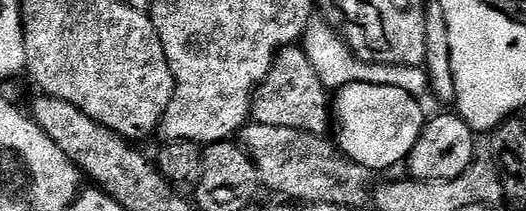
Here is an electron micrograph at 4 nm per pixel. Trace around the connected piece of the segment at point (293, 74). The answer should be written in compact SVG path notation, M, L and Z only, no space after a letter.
M293 43L284 46L277 53L272 70L266 75L266 79L261 81L254 94L254 113L258 116L259 124L277 125L278 127L294 127L302 131L310 131L321 135L327 134L330 129L330 93L324 84L319 70L310 63L310 59L304 54L303 48L299 44Z

